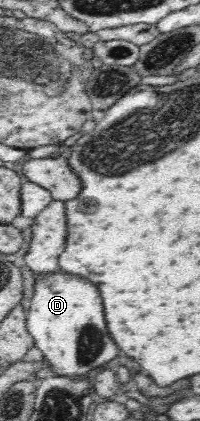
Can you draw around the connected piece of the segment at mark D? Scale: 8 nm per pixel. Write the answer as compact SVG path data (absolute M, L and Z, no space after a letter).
M60 270L39 273L35 277L34 294L26 315L26 328L34 345L41 349L55 376L80 379L119 355L119 349L105 327L99 291L85 279L77 279Z

